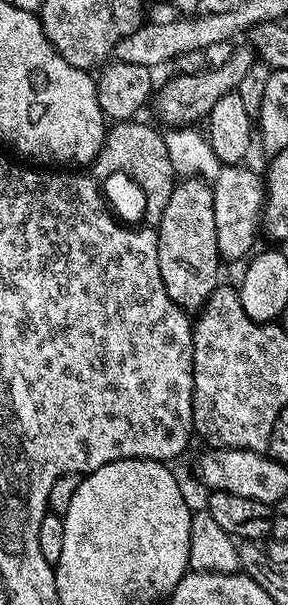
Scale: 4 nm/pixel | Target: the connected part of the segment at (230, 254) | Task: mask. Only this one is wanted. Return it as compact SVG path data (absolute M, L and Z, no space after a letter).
M223 165L213 177L213 221L217 221L217 249L220 260L246 260L252 254L255 234L260 234L263 202L267 200L264 180L247 165Z

